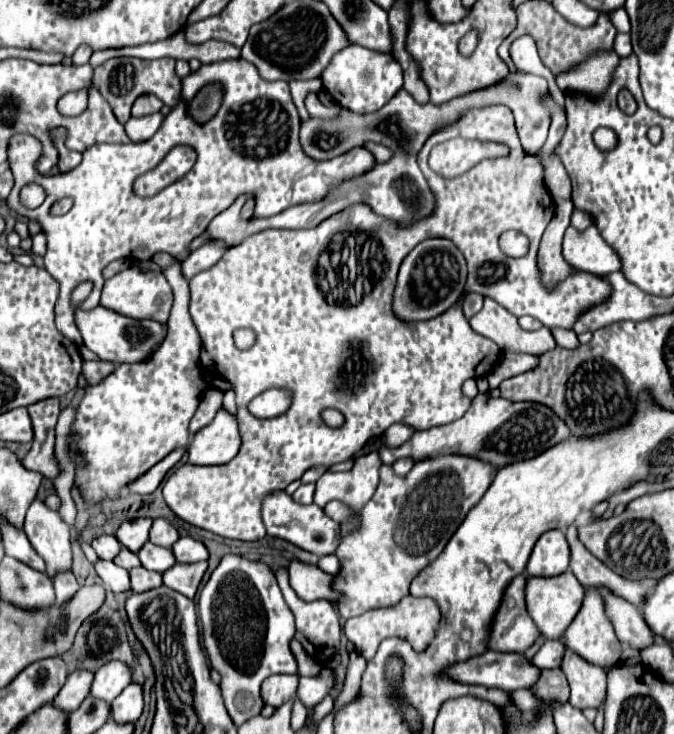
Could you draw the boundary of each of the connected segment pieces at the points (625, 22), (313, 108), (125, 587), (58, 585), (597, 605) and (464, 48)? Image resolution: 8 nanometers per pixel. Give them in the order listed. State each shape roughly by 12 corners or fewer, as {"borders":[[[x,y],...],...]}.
{"borders":[[[625,8],[614,10],[612,24],[618,32],[630,32]],[[309,93],[305,106],[313,118],[330,119],[340,107],[324,106],[316,93]],[[100,560],[96,572],[114,594],[130,592],[128,570]],[[72,572],[52,580],[56,606],[64,606],[80,588]],[[598,590],[586,594],[564,634],[568,650],[600,668],[622,644]],[[470,30],[460,40],[463,56],[470,56],[478,43],[478,34]]]}

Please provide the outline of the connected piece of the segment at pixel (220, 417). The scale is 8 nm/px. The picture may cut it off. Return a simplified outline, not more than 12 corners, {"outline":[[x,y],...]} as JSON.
{"outline":[[220,408],[194,434],[190,464],[230,462],[240,450],[236,416]]}

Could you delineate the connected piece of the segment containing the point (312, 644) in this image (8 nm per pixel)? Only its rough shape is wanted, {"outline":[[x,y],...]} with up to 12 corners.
{"outline":[[288,568],[276,572],[296,618],[294,638],[320,664],[340,650],[338,612],[328,600],[302,600]]}

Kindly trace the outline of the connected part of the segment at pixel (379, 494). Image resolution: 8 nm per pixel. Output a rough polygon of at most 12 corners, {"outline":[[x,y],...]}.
{"outline":[[468,456],[382,466],[336,550],[342,618],[394,606],[490,486]]}

